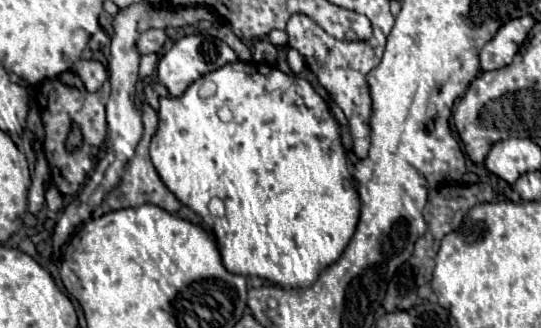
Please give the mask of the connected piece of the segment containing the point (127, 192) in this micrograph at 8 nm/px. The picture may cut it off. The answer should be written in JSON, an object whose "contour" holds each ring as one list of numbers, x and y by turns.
{"contour":[[141,103,141,113,143,113,143,127,145,127,143,137,141,137,141,141,139,141,139,145,135,149,133,159,129,159,129,163,125,167,125,173,121,177,121,183,107,193,107,197,103,199,103,203,95,209,95,213,93,213,95,217,99,217,103,213,109,213,109,211,123,209,123,207,139,207,139,205,145,205,145,203,159,205,161,209,167,209,169,213,177,213,177,209,181,207,181,203,177,201,177,197,171,195,167,191,167,187,163,185,163,181,159,179,155,167,151,165,151,159,149,159,149,141,157,133,157,113,151,109,149,103]]}

